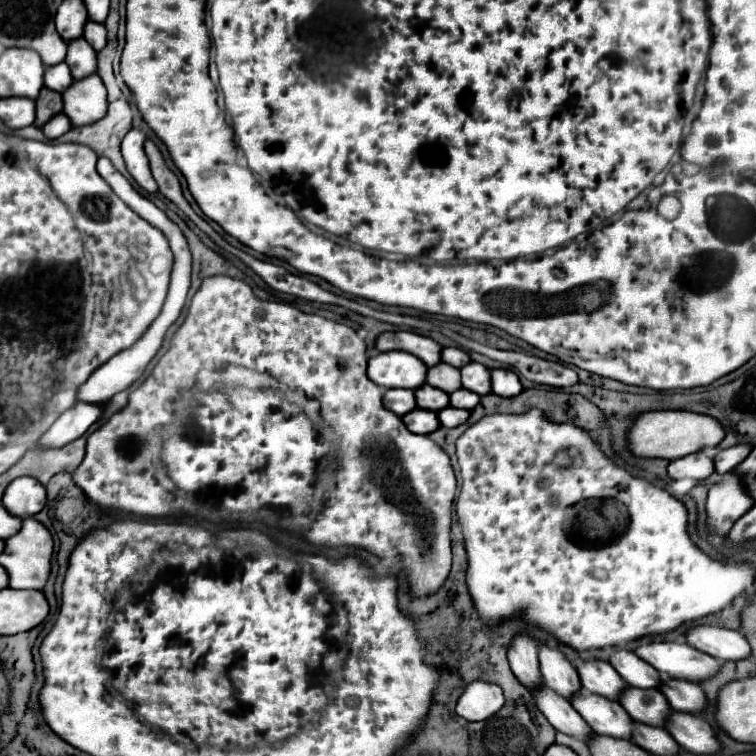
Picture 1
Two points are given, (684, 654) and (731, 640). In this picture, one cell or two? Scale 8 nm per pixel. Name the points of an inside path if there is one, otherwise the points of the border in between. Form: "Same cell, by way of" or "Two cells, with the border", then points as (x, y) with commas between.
Two cells, with the border (686, 642), (691, 647), (695, 647), (695, 649), (699, 649), (699, 651), (708, 653), (715, 657), (715, 659), (720, 660)

